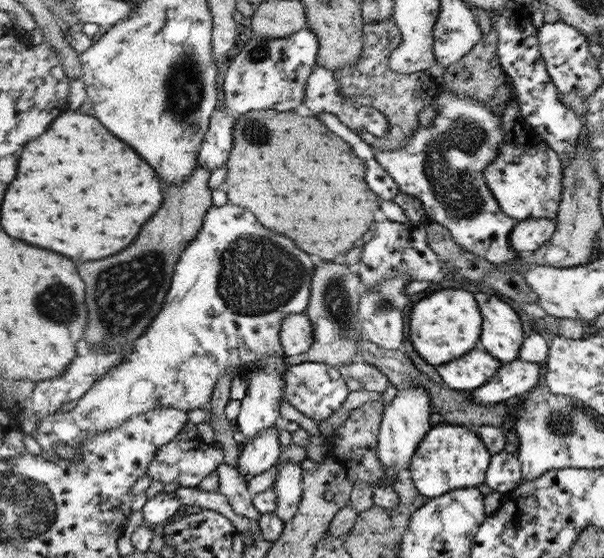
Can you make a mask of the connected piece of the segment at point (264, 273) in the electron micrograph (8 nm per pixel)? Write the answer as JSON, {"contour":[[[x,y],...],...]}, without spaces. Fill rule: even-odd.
{"contour":[[[212,205],[203,217],[197,239],[182,254],[162,312],[148,332],[138,339],[135,352],[121,366],[105,374],[72,411],[41,419],[35,437],[43,450],[55,454],[59,445],[79,450],[89,437],[117,429],[129,419],[157,407],[171,406],[186,411],[205,408],[209,417],[212,392],[221,373],[233,369],[237,374],[241,364],[251,368],[261,357],[284,355],[281,344],[283,319],[309,308],[315,268],[309,254],[299,250],[289,238],[261,226],[249,210],[245,214],[245,208],[241,206]]]}

